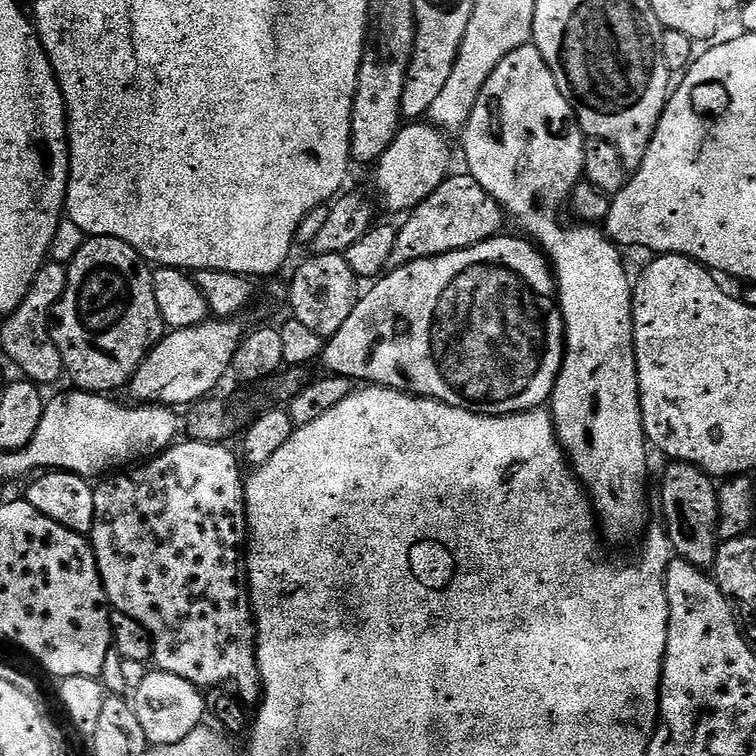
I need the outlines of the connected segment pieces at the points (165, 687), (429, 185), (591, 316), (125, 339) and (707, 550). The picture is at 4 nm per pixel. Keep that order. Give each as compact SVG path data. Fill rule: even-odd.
M159 670L149 671L142 678L142 682L135 685L134 692L136 692L134 707L138 714L138 722L142 722L142 730L146 730L149 745L182 742L186 734L190 734L205 723L205 693L186 678L178 678L178 674Z
M408 122L396 133L394 142L382 154L374 165L376 171L376 192L384 199L384 204L392 212L407 213L421 204L436 187L447 180L450 175L448 163L452 160L452 152L448 149L449 137L441 129L428 122Z
M529 42L518 50L506 54L502 62L490 74L486 86L482 86L482 94L478 94L478 102L474 102L472 113L467 124L462 129L464 136L464 160L468 163L467 171L476 181L484 187L493 200L497 200L505 213L512 215L512 220L521 228L523 235L529 241L535 242L542 249L550 261L550 267L554 273L556 287L558 289L558 303L560 312L564 315L564 365L556 379L556 385L552 391L550 411L552 421L556 427L556 437L560 439L560 446L564 449L569 464L572 465L579 481L584 485L591 501L593 509L598 517L599 527L612 540L628 540L635 532L643 533L648 520L648 452L650 445L644 434L644 415L640 405L640 387L638 386L638 366L636 365L636 347L634 346L634 330L632 329L632 290L633 281L628 280L628 272L624 269L624 260L621 249L608 239L607 235L599 227L585 222L571 222L563 224L560 221L560 207L569 203L572 192L577 184L581 183L584 176L584 142L585 135L580 130L580 123L576 121L576 114L572 111L570 102L558 90L554 82L554 74L550 66L542 58L542 54L536 49L535 44Z
M94 236L85 239L82 247L74 254L73 260L68 262L66 267L68 270L66 290L62 294L62 298L52 307L52 321L50 324L52 341L58 346L58 354L62 354L66 375L72 380L73 385L77 389L97 394L115 393L115 388L120 388L123 384L125 387L131 381L133 374L138 370L138 366L148 357L149 350L166 334L166 325L162 314L158 310L158 298L154 298L153 269L148 261L143 256L138 255L126 242L122 242L118 238L110 238L109 236Z
M672 462L660 484L660 504L664 507L663 527L677 557L694 566L708 570L715 565L718 547L719 494L713 477L693 464Z

